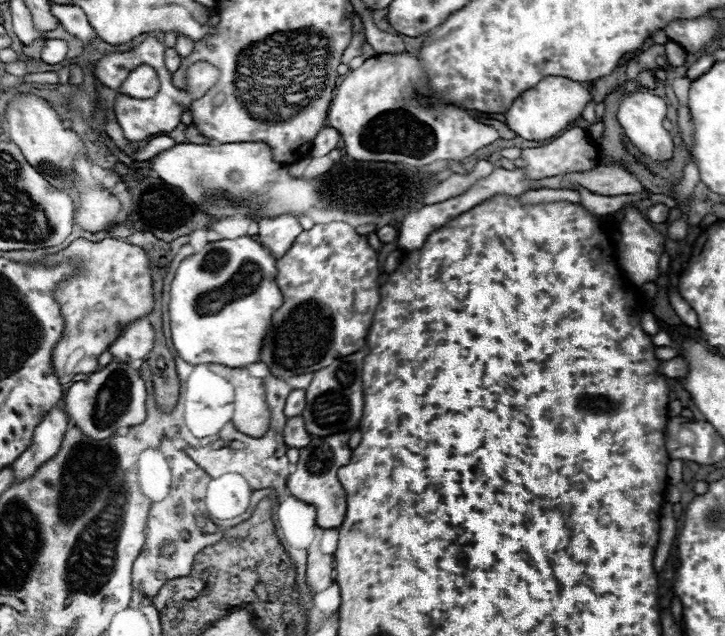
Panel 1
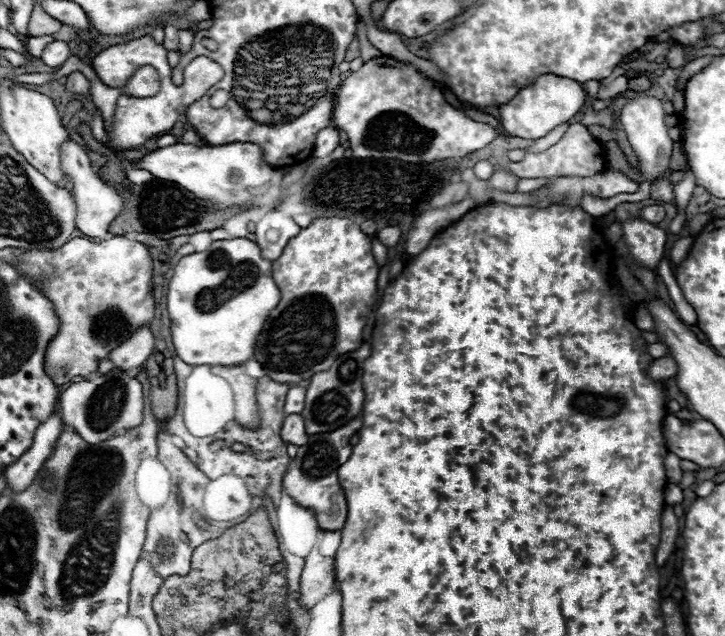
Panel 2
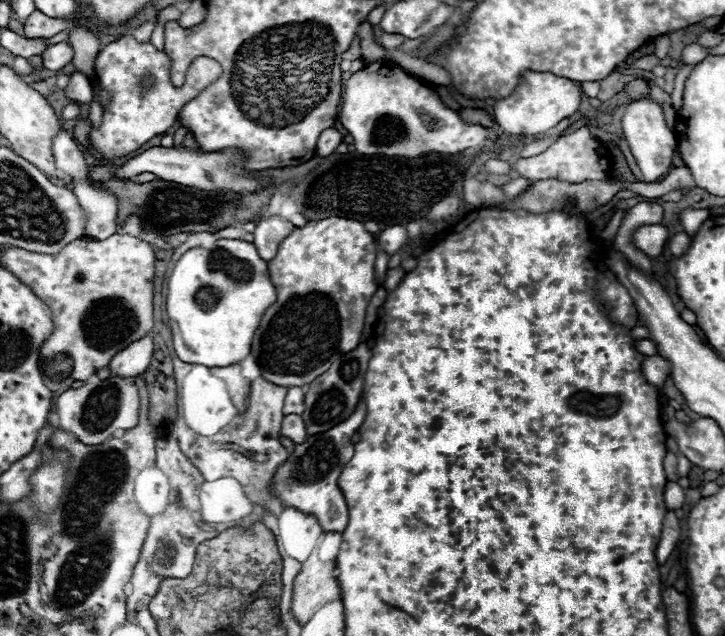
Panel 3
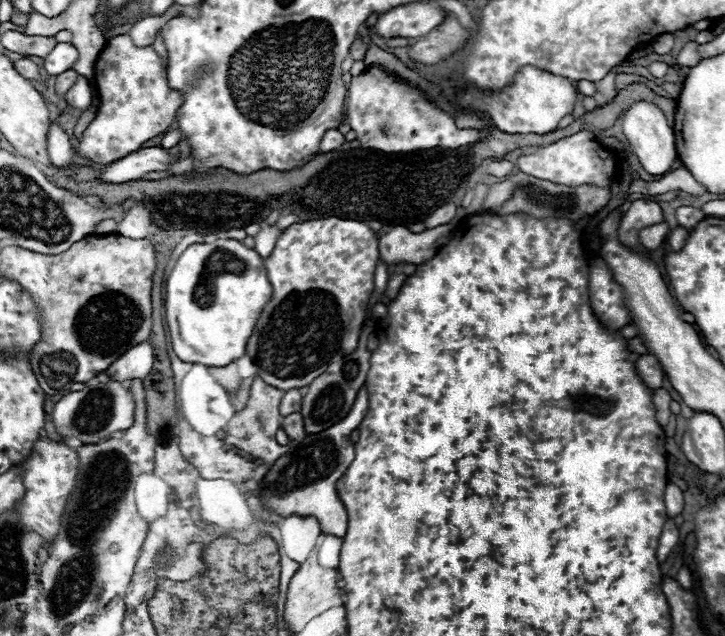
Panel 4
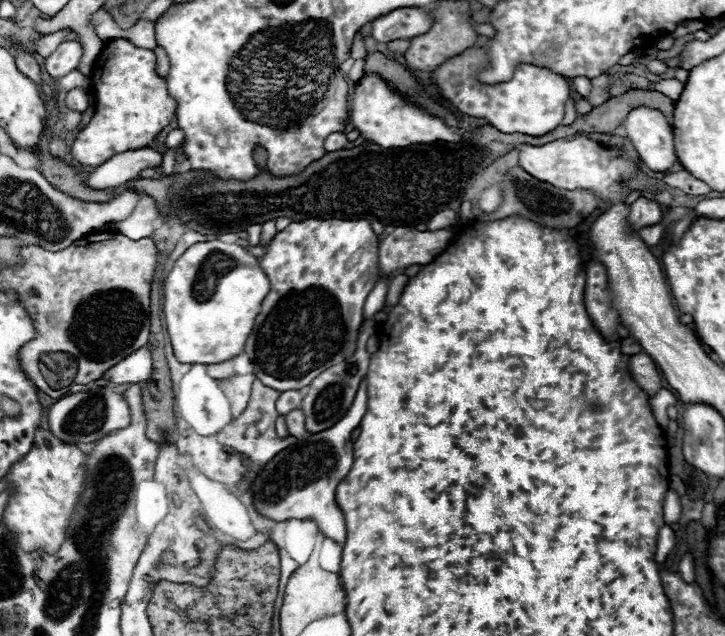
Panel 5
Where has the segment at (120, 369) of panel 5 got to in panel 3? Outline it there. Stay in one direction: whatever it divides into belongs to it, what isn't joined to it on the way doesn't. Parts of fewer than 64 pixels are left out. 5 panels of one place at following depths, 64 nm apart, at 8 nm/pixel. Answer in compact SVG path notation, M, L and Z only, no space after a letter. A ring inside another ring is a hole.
M144 336L136 342L132 342L128 348L124 348L122 352L118 352L112 358L110 372L120 378L142 376L152 362L152 352L154 352L152 336Z

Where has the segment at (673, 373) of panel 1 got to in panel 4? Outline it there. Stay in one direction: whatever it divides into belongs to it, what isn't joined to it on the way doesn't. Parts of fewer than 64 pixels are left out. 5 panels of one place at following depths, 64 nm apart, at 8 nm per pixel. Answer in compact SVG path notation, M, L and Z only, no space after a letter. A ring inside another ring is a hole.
M642 354L636 360L636 372L642 378L642 382L646 382L646 386L650 386L650 390L662 388L664 370L662 370L660 362L652 354Z

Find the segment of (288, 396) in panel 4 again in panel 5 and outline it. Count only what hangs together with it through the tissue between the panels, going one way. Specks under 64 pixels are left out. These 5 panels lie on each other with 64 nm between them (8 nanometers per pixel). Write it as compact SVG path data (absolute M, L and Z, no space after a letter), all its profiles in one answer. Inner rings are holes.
M288 390L288 392L282 392L282 394L278 396L276 410L278 410L280 414L288 414L290 410L300 408L302 398L304 398L304 392L302 392L302 390Z

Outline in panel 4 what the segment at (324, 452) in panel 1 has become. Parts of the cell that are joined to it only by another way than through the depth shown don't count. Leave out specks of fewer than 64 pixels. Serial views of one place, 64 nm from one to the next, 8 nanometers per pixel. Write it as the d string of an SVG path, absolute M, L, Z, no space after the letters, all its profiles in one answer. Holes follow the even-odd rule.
M362 386L362 390L358 390L354 406L350 408L350 414L342 422L338 422L338 426L322 430L322 434L308 434L302 442L298 442L282 458L278 458L260 482L260 500L264 508L276 512L278 516L314 516L320 522L324 534L344 538L348 516L344 504L338 498L336 482L344 476L354 460L354 444L350 442L350 434L354 428L360 426L366 410L368 392L366 386Z

